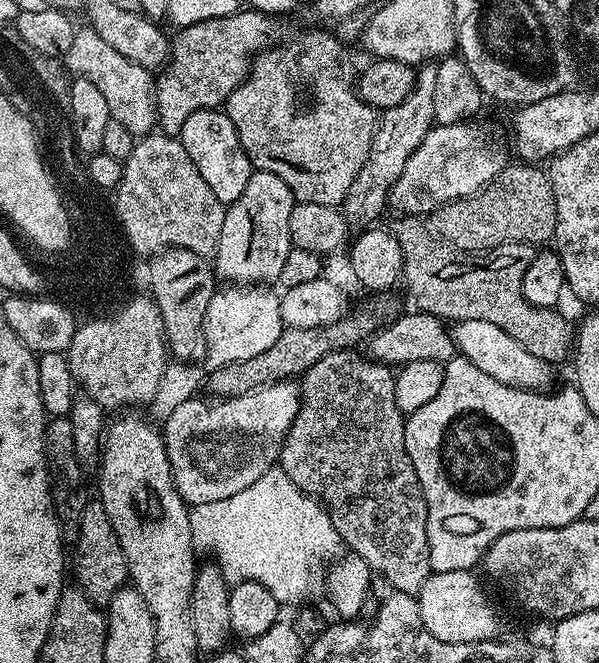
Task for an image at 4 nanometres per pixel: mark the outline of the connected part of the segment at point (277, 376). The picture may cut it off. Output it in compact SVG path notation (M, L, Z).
M380 294L373 300L376 301L368 310L353 307L348 315L343 316L341 320L334 322L330 326L314 326L313 329L285 327L284 333L278 338L278 342L274 342L274 346L270 346L270 350L266 350L263 354L257 354L254 358L246 358L246 362L234 362L221 368L211 369L206 376L206 388L212 391L209 393L213 397L223 398L225 396L237 396L243 392L261 388L264 384L274 384L278 380L292 380L293 378L303 377L304 373L310 370L310 366L314 366L314 362L326 358L326 354L355 349L357 347L355 344L363 345L377 330L384 327L385 324L392 323L397 316L401 315L402 308L400 308L399 302L392 297L392 294Z

